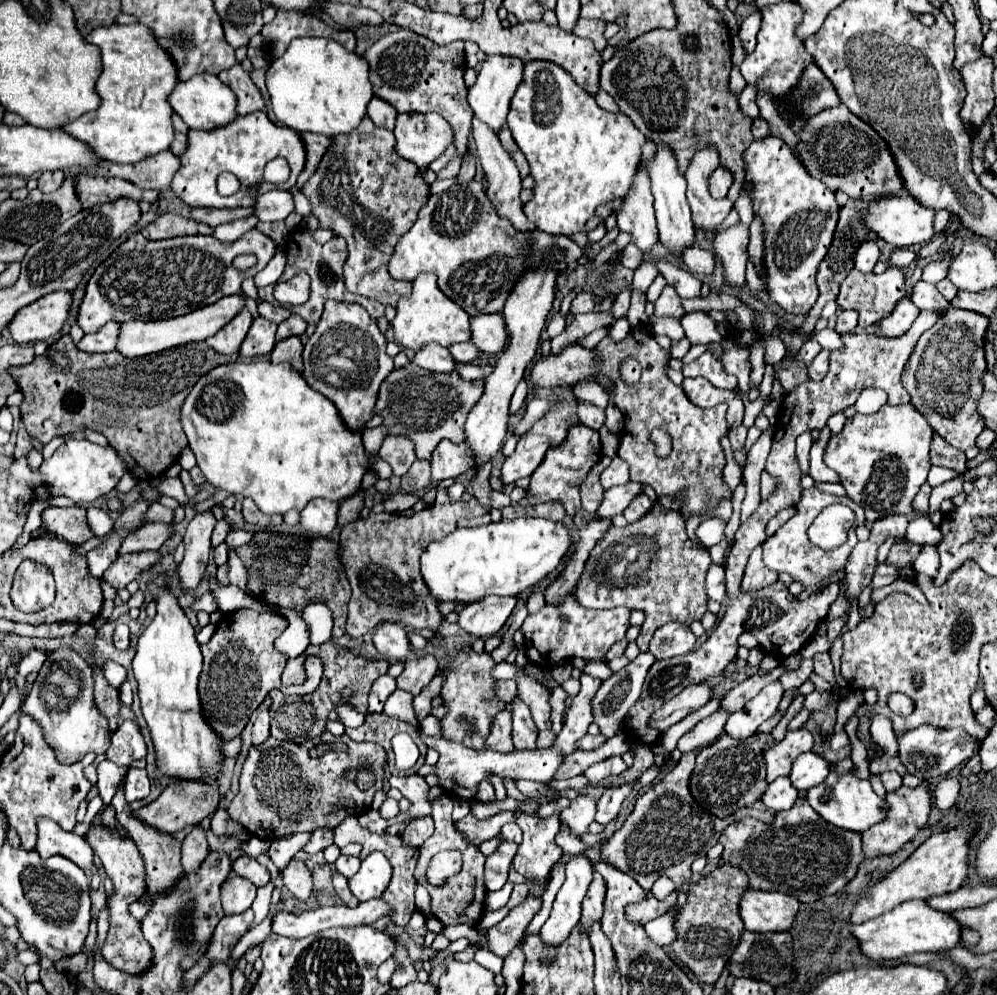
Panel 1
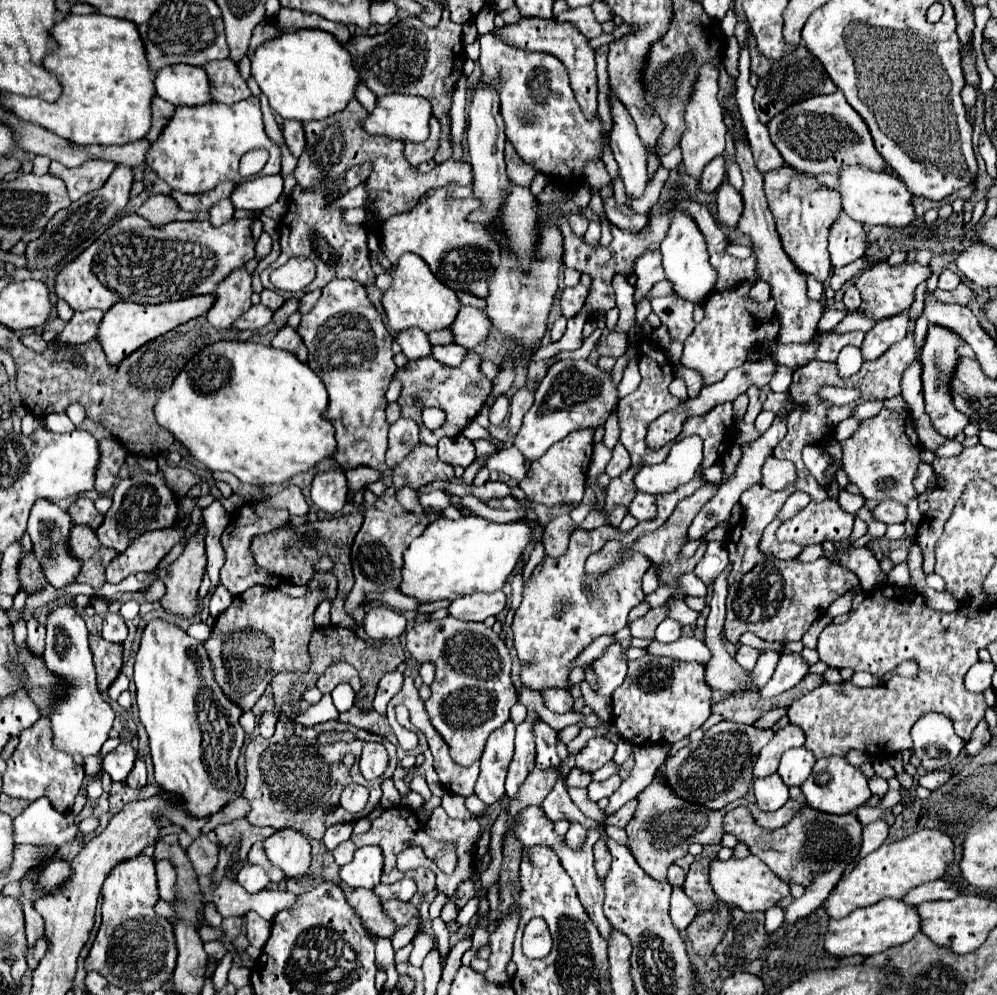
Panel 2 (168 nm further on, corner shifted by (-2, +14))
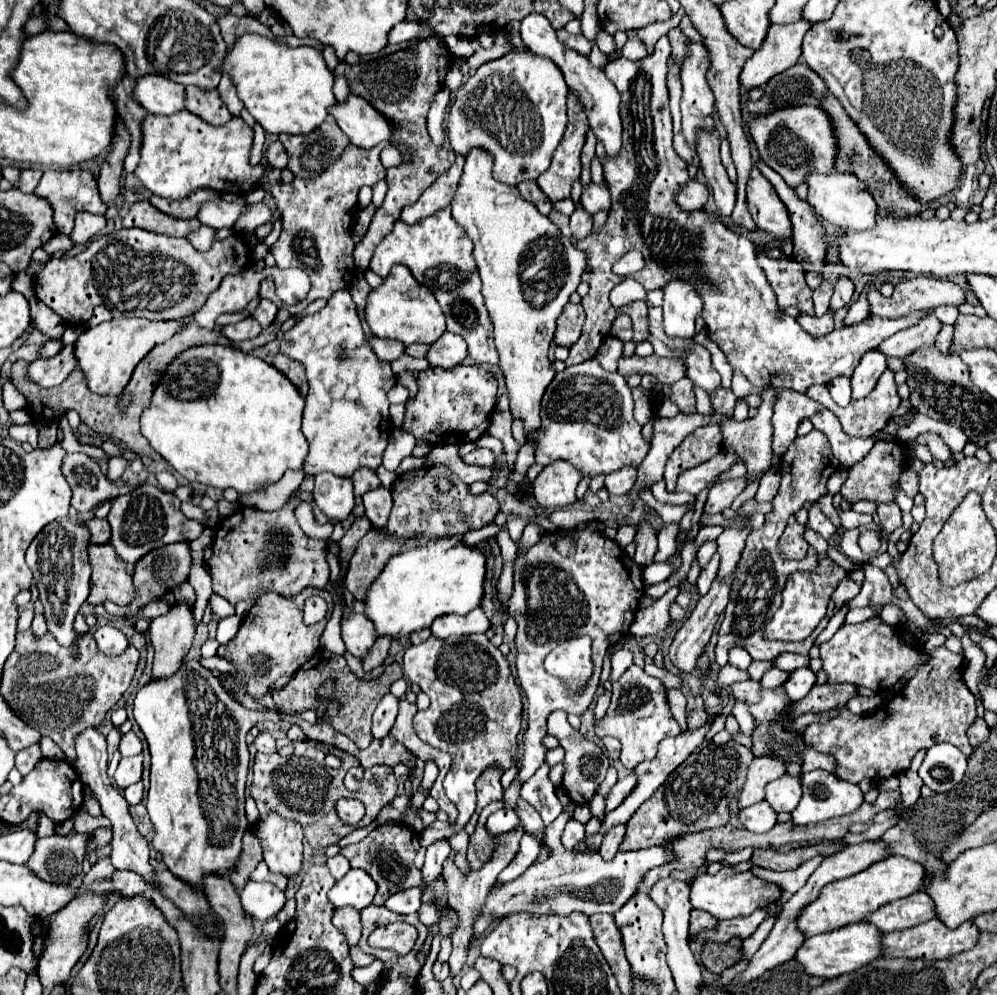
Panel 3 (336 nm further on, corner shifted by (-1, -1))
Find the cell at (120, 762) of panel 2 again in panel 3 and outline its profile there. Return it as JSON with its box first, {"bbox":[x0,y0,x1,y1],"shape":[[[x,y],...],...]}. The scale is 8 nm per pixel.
{"bbox":[114,755,142,789],"shape":[[[134,755],[134,757],[122,757],[114,781],[118,789],[126,789],[134,783],[138,783],[142,779],[142,755]]]}

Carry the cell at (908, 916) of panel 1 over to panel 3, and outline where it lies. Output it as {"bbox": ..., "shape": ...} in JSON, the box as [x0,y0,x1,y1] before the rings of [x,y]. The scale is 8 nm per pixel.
{"bbox":[794,921,882,979],"shape":[[[864,921],[850,923],[846,927],[840,927],[840,929],[834,929],[834,931],[828,931],[828,933],[820,933],[820,935],[806,939],[802,943],[802,947],[794,953],[794,959],[804,967],[804,971],[808,975],[832,979],[832,977],[856,971],[858,967],[864,967],[872,959],[882,957],[880,951],[878,951],[878,939],[880,937],[882,937],[882,933],[876,927],[870,927]]]}

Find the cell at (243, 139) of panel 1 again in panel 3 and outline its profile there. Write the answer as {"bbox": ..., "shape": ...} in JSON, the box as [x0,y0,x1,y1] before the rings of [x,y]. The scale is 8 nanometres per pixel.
{"bbox":[138,111,266,199],"shape":[[[178,111],[174,115],[146,115],[142,119],[142,141],[140,141],[140,163],[138,163],[138,179],[152,193],[166,199],[182,199],[182,195],[190,195],[196,189],[212,189],[220,193],[248,193],[258,187],[264,179],[266,165],[252,167],[248,163],[250,147],[252,147],[252,129],[238,117],[222,127],[210,127],[210,123],[190,115],[188,111]]]}

